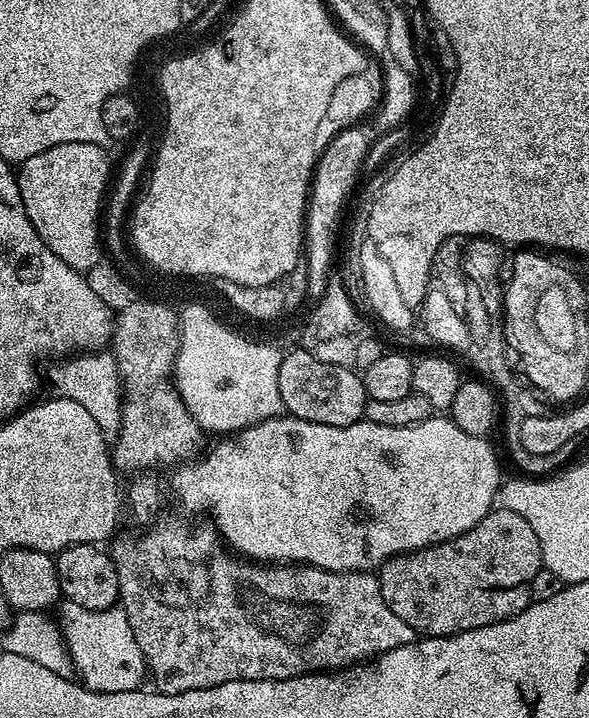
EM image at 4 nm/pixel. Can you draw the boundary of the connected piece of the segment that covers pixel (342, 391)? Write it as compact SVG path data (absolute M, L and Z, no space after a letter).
M305 350L285 360L279 376L281 392L284 393L284 412L287 415L297 416L299 420L306 422L339 428L364 420L369 398L364 389L364 377L359 371L330 366L330 362L318 362L311 351Z

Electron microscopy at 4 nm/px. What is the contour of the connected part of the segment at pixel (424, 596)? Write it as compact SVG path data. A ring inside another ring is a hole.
M496 506L466 534L390 558L380 565L378 579L386 606L417 634L453 636L526 610L533 601L530 582L541 566L538 537L526 518Z

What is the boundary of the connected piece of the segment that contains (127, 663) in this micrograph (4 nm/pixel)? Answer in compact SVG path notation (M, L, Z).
M64 600L59 608L58 624L79 683L91 692L134 692L143 685L140 683L146 680L144 655L123 608L110 606L106 610L90 610L69 600Z

